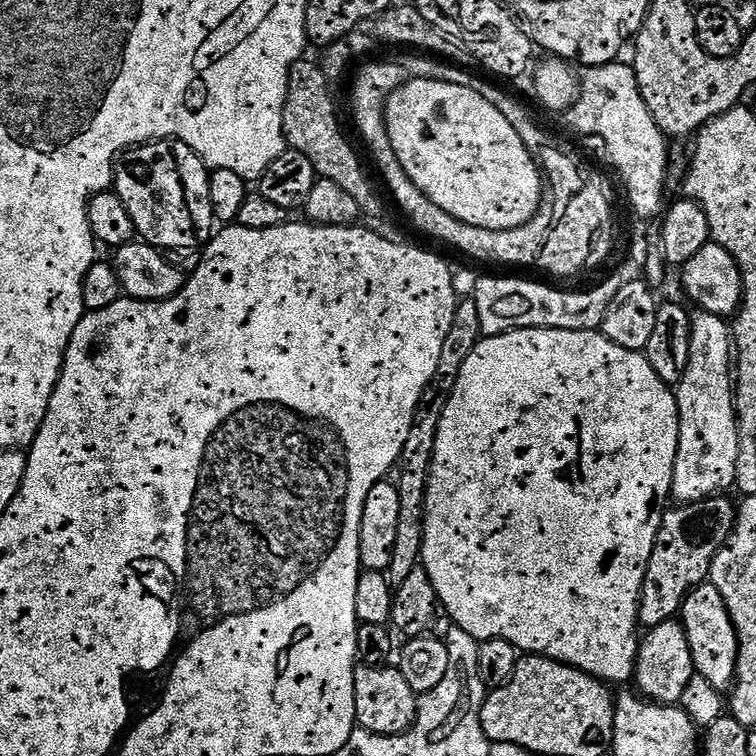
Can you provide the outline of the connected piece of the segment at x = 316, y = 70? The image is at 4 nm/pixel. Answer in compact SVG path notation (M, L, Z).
M301 58L290 70L288 89L284 103L284 138L289 149L300 151L313 164L317 177L342 186L360 207L365 217L372 216L380 208L380 200L372 189L370 181L364 177L364 168L356 157L350 141L340 129L336 108L332 105L330 81L324 76L319 63L311 64L308 58Z

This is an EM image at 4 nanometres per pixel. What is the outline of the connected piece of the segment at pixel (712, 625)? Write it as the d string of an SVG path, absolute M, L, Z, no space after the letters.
M711 582L699 584L685 597L682 608L685 613L704 612L700 616L701 624L688 624L686 628L688 646L692 651L693 669L713 687L719 690L731 689L736 675L738 641L736 628L733 627L732 620L724 609L722 594L718 594L718 590Z

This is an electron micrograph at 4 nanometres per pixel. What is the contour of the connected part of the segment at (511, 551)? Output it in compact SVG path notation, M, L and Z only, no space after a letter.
M515 328L509 332L503 332L497 336L484 336L476 345L474 350L462 362L462 370L456 375L456 381L452 387L452 394L448 397L443 414L440 415L436 441L432 451L432 465L428 471L428 485L424 498L424 541L420 547L420 559L422 567L427 572L430 582L436 587L436 594L440 601L440 607L452 619L451 623L457 628L466 630L479 641L502 638L513 645L516 650L524 654L539 654L547 660L557 660L560 664L569 664L571 668L577 668L593 676L595 680L605 685L624 684L633 679L636 653L638 651L638 636L635 636L638 629L638 609L640 607L640 587L644 581L644 572L648 569L648 559L654 550L654 542L658 534L658 526L662 522L664 513L670 504L672 495L672 479L674 478L674 458L678 454L678 402L676 393L650 366L647 355L644 352L626 350L610 338L606 338L603 332L593 330L554 330L553 328Z

